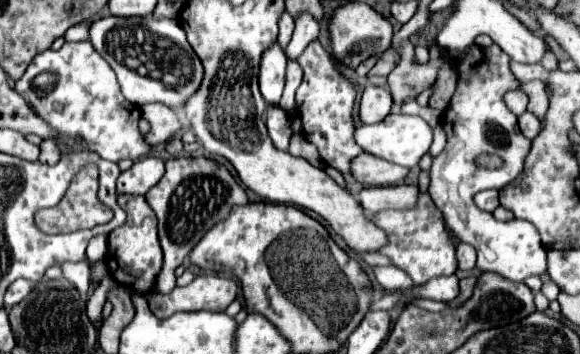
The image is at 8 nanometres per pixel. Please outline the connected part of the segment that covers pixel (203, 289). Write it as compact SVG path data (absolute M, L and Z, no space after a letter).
M198 274L188 286L176 286L168 294L156 294L148 300L150 310L158 318L168 318L176 312L214 310L224 312L236 298L238 284L234 278L222 274Z

